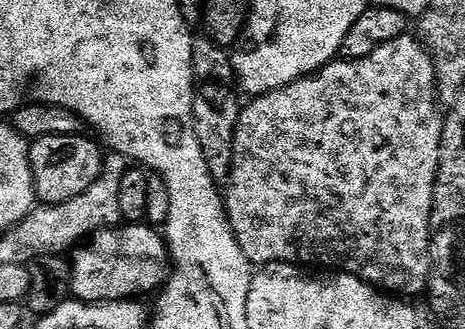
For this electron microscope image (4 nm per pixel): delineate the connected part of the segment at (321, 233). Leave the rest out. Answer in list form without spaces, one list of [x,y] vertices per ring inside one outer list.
[[[412,36],[396,38],[391,40],[391,44],[383,44],[383,48],[375,48],[375,52],[366,58],[334,60],[321,70],[270,94],[254,97],[250,102],[253,103],[250,106],[248,103],[242,109],[239,124],[235,128],[233,167],[228,182],[223,186],[225,214],[235,232],[235,240],[239,240],[239,248],[243,248],[243,256],[247,256],[247,260],[257,268],[269,266],[272,262],[292,262],[305,268],[325,266],[321,268],[350,274],[393,296],[424,295],[429,288],[429,221],[433,211],[433,189],[437,186],[445,114],[437,97],[437,70],[433,67],[433,58],[420,41]]]

